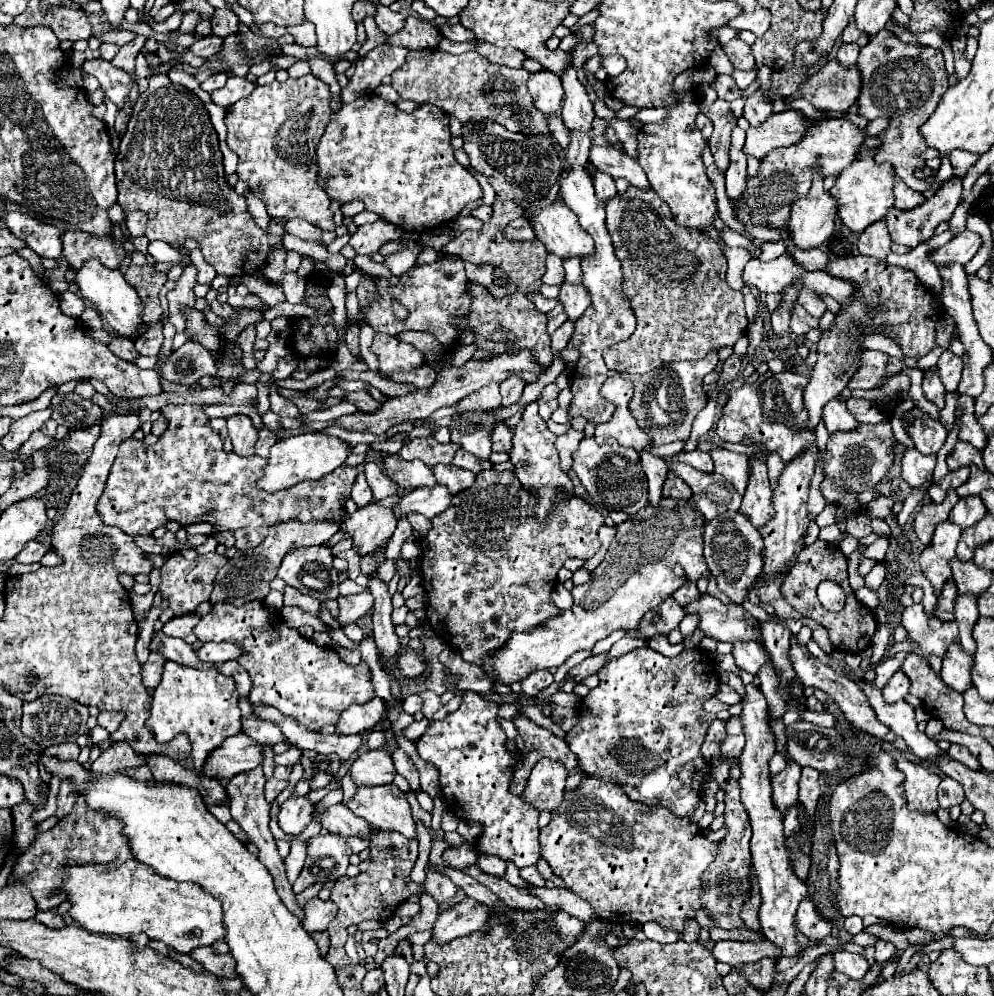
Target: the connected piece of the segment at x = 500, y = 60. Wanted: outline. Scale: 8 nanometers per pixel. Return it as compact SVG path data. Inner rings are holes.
M478 43L476 51L484 57L488 57L492 63L498 63L498 65L506 65L506 67L520 67L526 59L524 53L520 51L512 51L512 49L500 49L500 47L494 47L490 43Z

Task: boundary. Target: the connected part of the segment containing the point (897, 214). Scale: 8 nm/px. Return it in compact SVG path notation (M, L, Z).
M952 177L948 183L942 183L936 195L926 199L924 205L908 211L892 207L886 215L892 241L908 245L910 249L918 247L920 243L926 243L940 223L950 221L954 209L960 203L960 195L962 195L962 179Z

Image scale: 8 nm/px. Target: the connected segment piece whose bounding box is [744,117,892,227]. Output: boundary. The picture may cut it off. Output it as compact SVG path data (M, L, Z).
M840 117L830 121L820 121L818 125L810 127L806 137L790 147L774 149L762 159L760 171L756 177L748 177L744 201L752 209L752 223L754 225L772 225L772 227L784 227L790 217L790 207L796 201L796 197L808 193L812 177L816 171L822 171L824 175L840 173L844 167L848 167L856 153L860 151L866 137L878 137L884 129L890 125L890 117L878 117L874 121L868 121L866 129L860 129L852 121Z

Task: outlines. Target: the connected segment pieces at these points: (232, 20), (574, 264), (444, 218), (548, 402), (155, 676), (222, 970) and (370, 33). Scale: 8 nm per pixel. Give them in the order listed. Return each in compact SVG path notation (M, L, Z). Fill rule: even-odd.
M216 9L212 19L212 33L218 35L218 37L228 37L228 35L236 35L240 29L238 29L238 17L230 11L230 9Z
M570 257L568 261L564 261L564 271L566 271L566 279L568 283L582 283L582 269L580 269L580 259L578 257Z
M374 93L362 95L356 101L346 103L338 113L332 113L332 121L318 145L318 183L328 179L326 193L330 199L340 203L362 199L368 211L374 211L380 219L400 227L402 231L432 231L436 225L450 223L468 203L482 197L478 181L454 159L450 137L448 115L436 105L422 105L414 113L404 113L394 103L388 103Z
M550 383L550 385L546 385L546 387L542 389L540 397L536 399L536 403L540 405L540 417L542 417L544 421L548 421L550 415L552 415L552 411L558 407L558 401L556 401L558 391L560 391L560 389L556 387L556 383Z
M150 653L148 663L142 665L142 681L146 687L156 687L160 683L162 671L164 671L166 657L162 653Z
M202 947L192 951L190 955L194 961L198 961L206 971L210 971L216 977L222 979L236 979L236 961L232 961L232 955L220 955L212 947Z
M368 16L364 19L364 28L366 31L366 43L360 47L360 51L368 53L370 49L374 49L374 47L386 43L386 35L378 29L374 16Z

